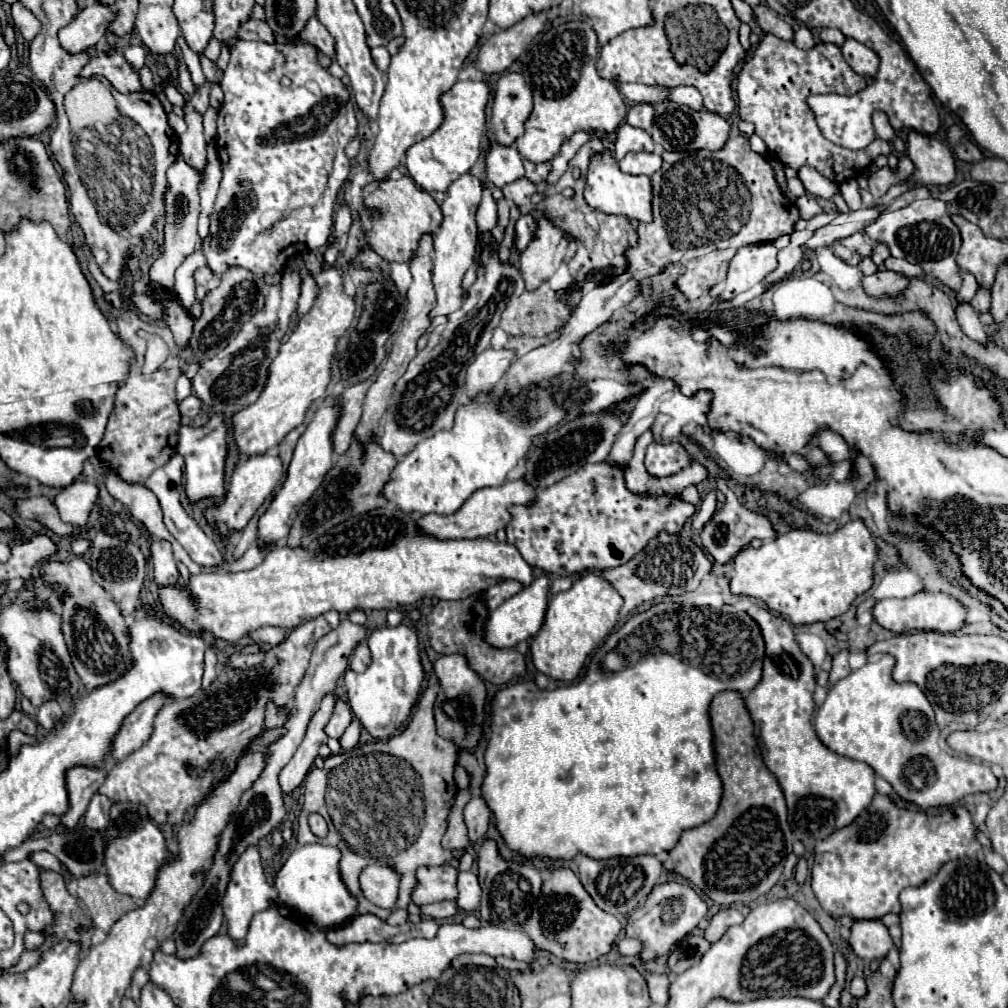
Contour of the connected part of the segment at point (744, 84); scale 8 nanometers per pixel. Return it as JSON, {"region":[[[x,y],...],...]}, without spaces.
{"region":[[[764,35],[762,41],[758,43],[754,55],[742,65],[738,73],[738,83],[736,83],[736,93],[738,93],[738,111],[740,117],[756,125],[756,135],[764,139],[766,147],[770,153],[774,153],[784,165],[792,169],[800,169],[802,165],[810,165],[816,171],[820,171],[824,177],[832,179],[834,183],[844,183],[848,179],[856,179],[864,173],[864,169],[878,157],[878,155],[890,155],[892,147],[886,145],[882,139],[874,139],[866,149],[854,151],[854,149],[844,149],[840,145],[828,143],[820,129],[816,127],[814,115],[806,105],[806,97],[812,93],[838,93],[838,95],[854,95],[866,87],[866,79],[850,69],[850,65],[844,61],[840,47],[830,45],[830,43],[816,43],[812,49],[804,51],[798,49],[792,41],[784,41],[776,35]]]}

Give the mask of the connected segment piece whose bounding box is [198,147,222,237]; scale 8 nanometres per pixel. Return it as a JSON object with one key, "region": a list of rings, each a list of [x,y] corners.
{"region":[[[214,147],[210,149],[208,157],[210,159],[208,159],[208,163],[206,163],[204,171],[202,171],[202,181],[200,181],[200,205],[202,205],[200,221],[198,221],[200,237],[206,237],[206,233],[208,233],[208,217],[210,217],[210,211],[214,207],[214,199],[216,199],[216,193],[218,193],[218,187],[220,187],[220,179],[222,179],[220,159],[218,159]]]}

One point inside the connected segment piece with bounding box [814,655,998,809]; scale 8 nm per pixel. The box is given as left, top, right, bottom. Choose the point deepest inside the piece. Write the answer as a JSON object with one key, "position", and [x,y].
{"position":[867,716]}

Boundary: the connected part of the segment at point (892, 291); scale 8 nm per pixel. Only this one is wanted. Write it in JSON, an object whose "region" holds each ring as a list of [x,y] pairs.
{"region":[[[880,269],[874,275],[868,275],[862,279],[862,287],[868,295],[896,295],[900,293],[904,287],[908,285],[908,279],[900,273],[888,271],[888,269]]]}

